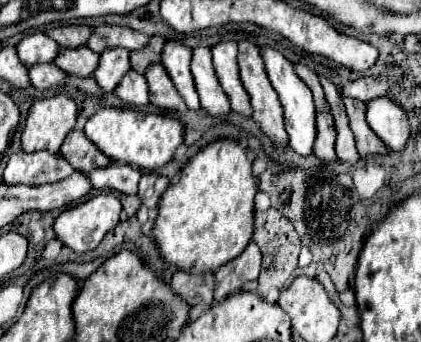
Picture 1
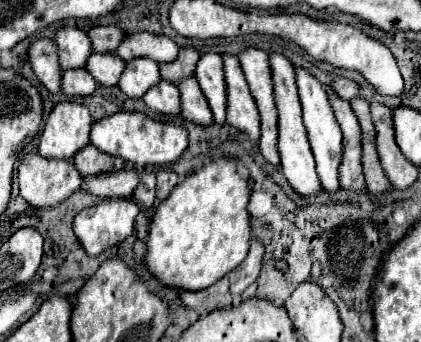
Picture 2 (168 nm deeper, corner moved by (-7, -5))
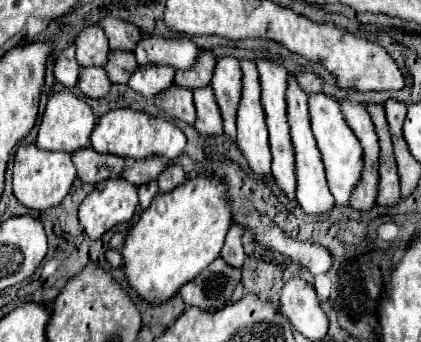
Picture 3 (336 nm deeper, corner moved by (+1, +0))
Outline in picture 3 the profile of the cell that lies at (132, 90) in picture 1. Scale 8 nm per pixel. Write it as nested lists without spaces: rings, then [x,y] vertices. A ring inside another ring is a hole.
[[[172,85],[172,87],[168,87],[168,91],[162,91],[156,97],[156,107],[164,109],[168,117],[182,119],[188,125],[194,125],[194,121],[196,121],[194,95],[192,95],[192,91],[180,87],[180,85]]]

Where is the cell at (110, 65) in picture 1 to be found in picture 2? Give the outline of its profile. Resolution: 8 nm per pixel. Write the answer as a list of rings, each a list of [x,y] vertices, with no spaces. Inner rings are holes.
[[[134,58],[134,60],[126,62],[126,68],[120,76],[118,88],[126,96],[140,98],[152,84],[158,84],[158,80],[160,80],[158,62],[154,62],[150,58]]]

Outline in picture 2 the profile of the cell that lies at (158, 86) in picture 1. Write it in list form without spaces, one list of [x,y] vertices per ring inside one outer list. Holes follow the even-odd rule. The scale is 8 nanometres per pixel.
[[[194,78],[180,80],[178,90],[180,90],[180,104],[182,104],[180,116],[184,120],[190,120],[190,122],[196,122],[202,126],[212,124],[212,112],[208,108],[208,102],[204,100],[196,80]]]

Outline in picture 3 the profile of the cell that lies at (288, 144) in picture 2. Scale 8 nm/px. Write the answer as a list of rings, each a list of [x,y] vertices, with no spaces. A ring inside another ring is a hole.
[[[290,75],[288,77],[288,123],[292,127],[292,143],[294,143],[294,151],[296,151],[296,197],[300,207],[308,213],[308,215],[320,215],[320,213],[330,213],[334,209],[334,197],[328,191],[328,181],[326,181],[326,173],[324,173],[324,163],[322,163],[322,155],[320,149],[316,145],[316,139],[312,135],[312,125],[310,125],[310,113],[308,113],[308,95],[298,87],[296,79]]]

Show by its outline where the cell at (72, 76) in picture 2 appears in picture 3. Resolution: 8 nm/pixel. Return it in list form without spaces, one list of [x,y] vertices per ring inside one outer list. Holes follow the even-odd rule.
[[[82,67],[78,89],[86,97],[94,97],[94,99],[106,97],[110,93],[110,85],[112,83],[102,67]]]

